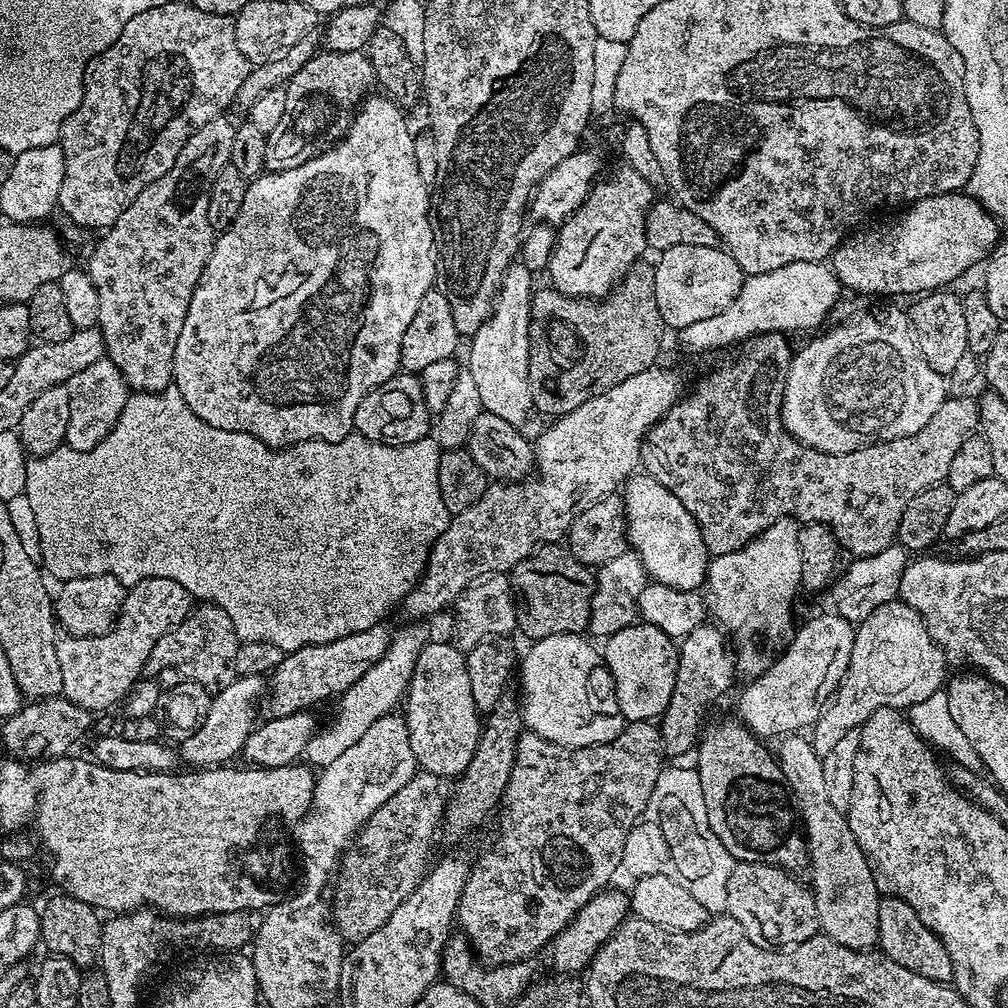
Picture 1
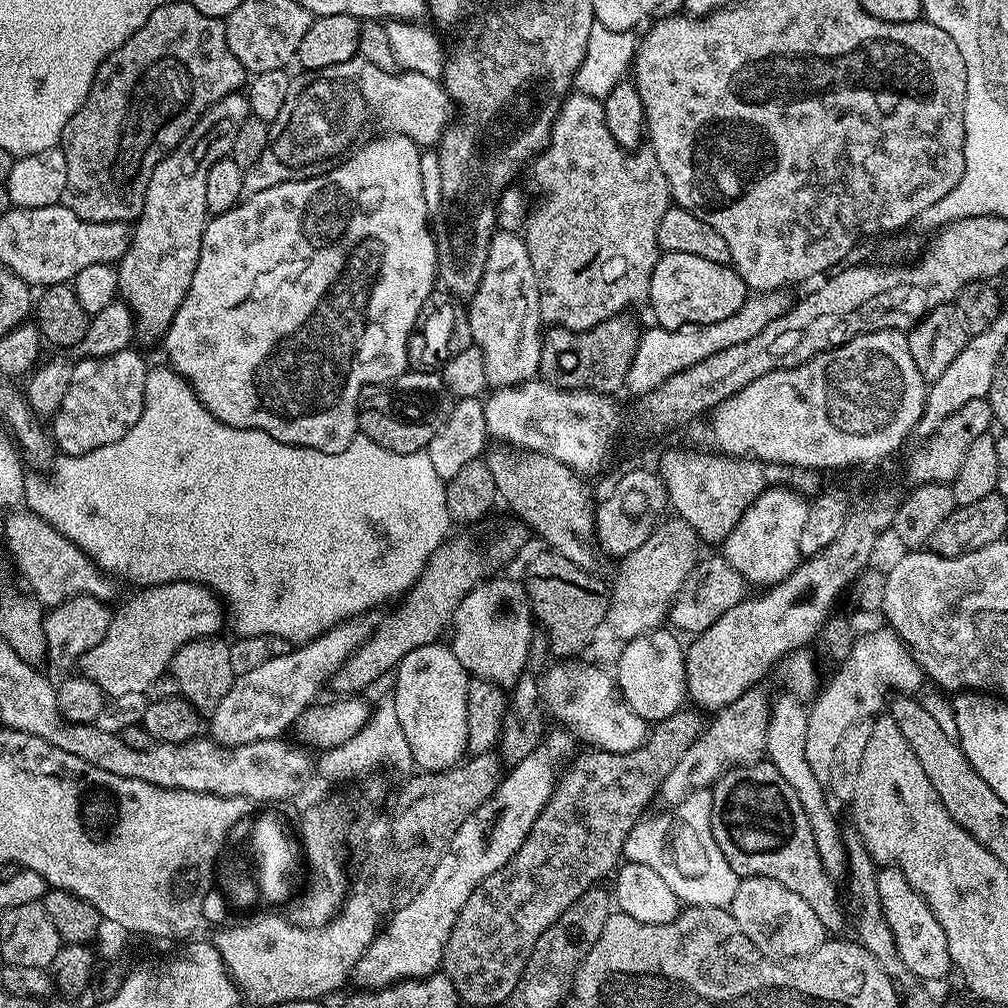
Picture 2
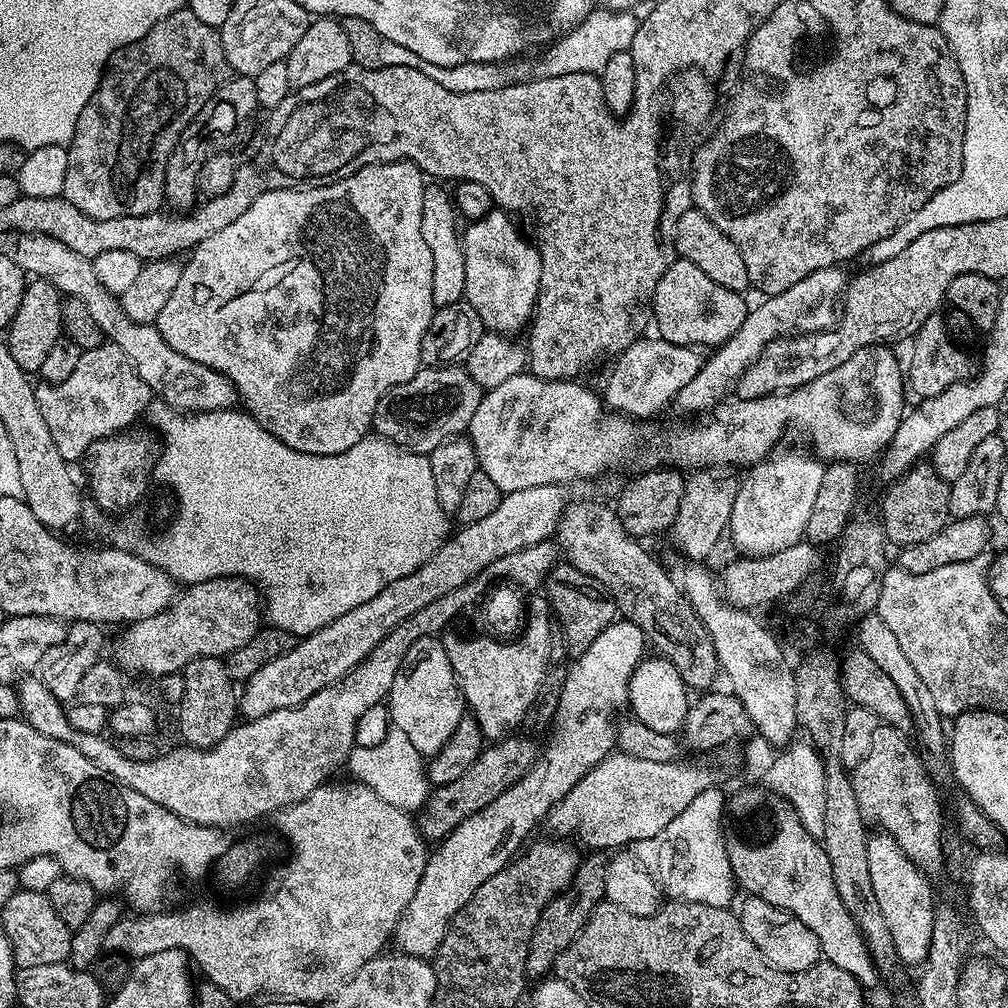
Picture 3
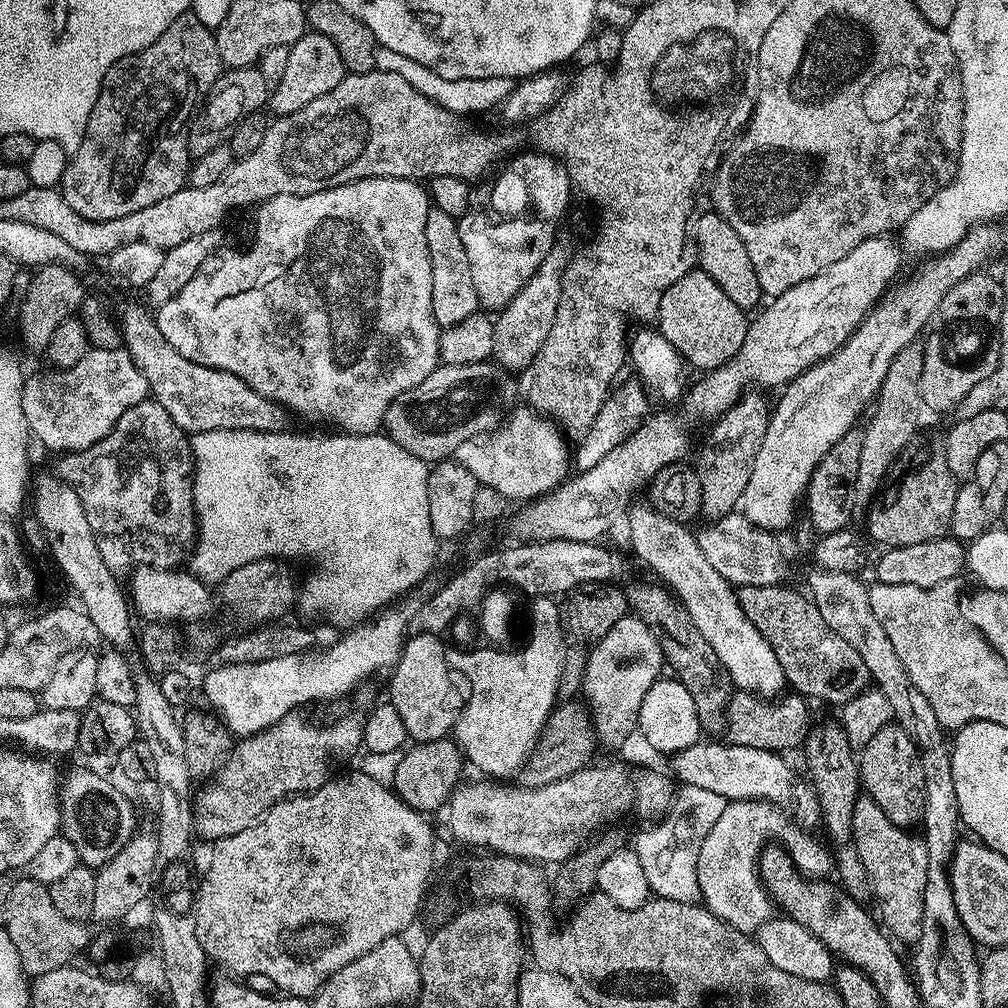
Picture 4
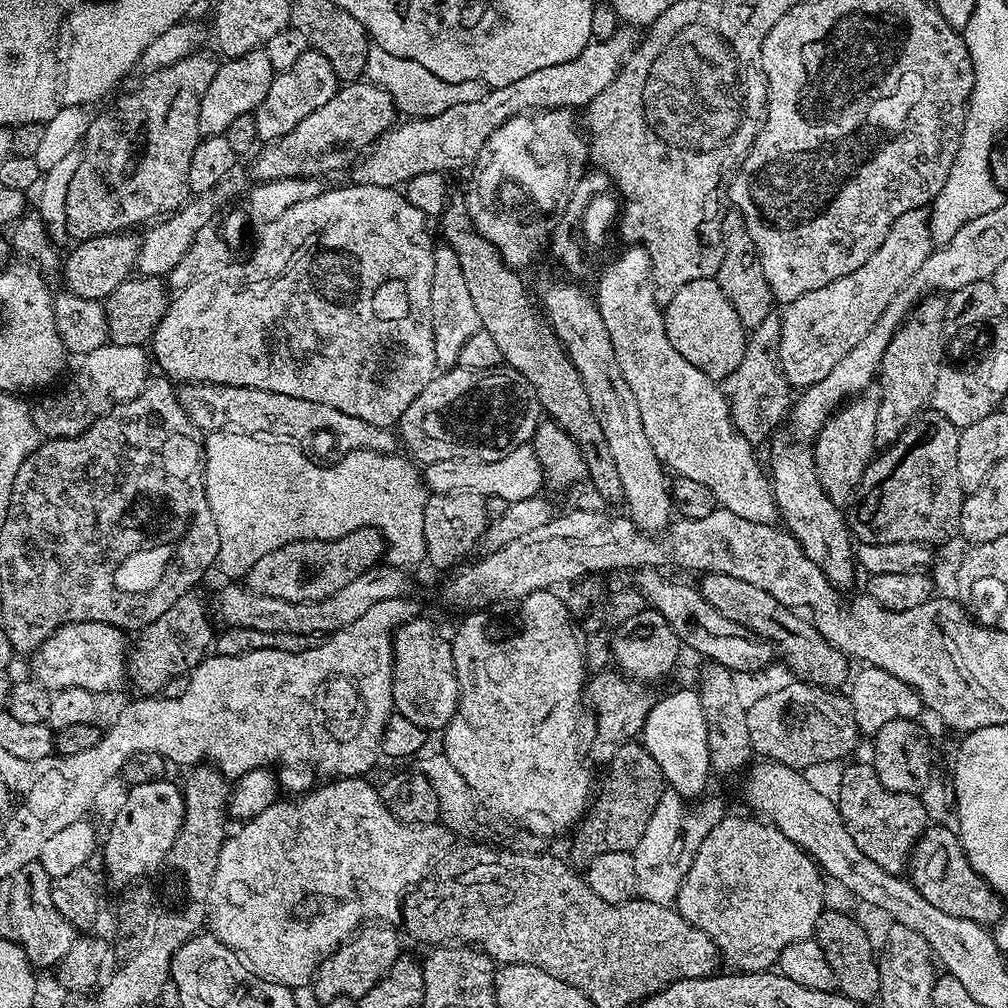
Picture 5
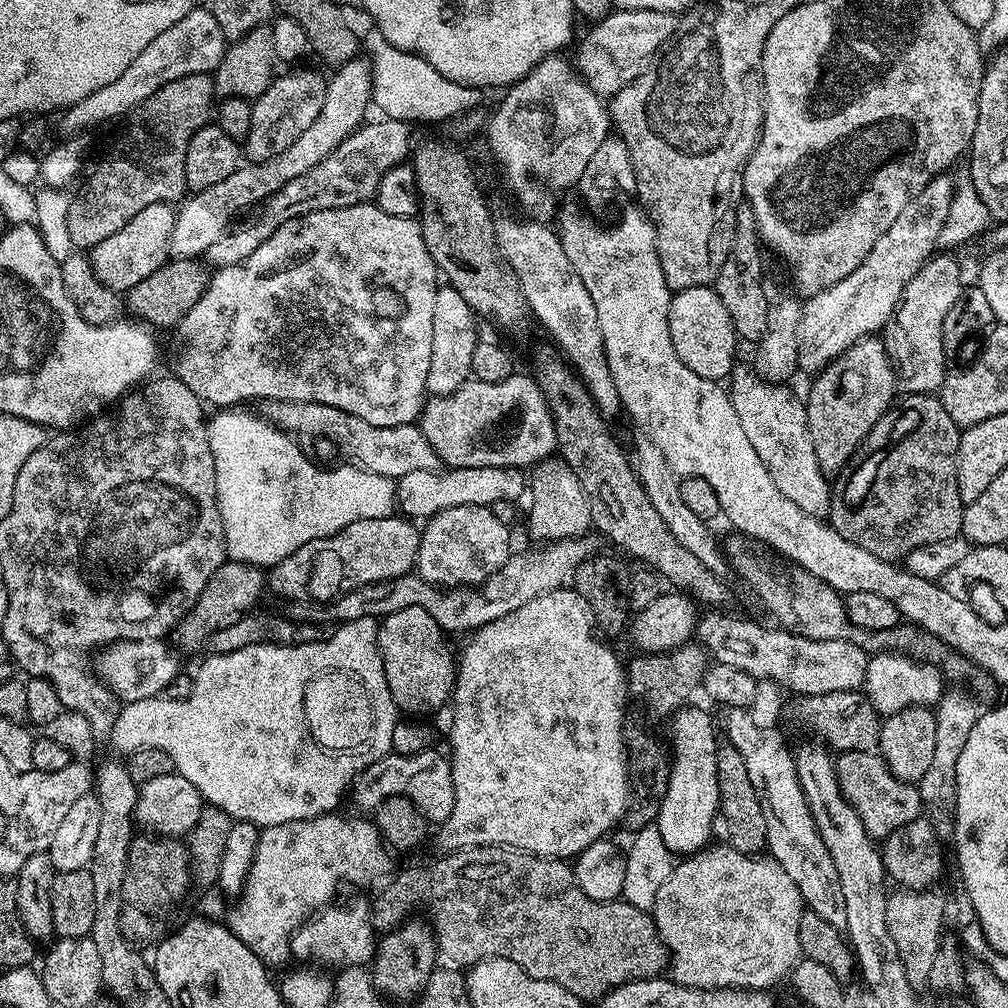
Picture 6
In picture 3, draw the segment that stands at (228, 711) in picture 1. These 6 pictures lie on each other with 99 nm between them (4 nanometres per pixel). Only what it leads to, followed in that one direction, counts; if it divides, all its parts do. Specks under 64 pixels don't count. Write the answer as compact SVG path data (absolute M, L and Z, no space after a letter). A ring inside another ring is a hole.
M547 484L530 486L530 490L503 493L498 507L487 518L463 525L457 536L456 533L449 535L443 546L425 564L418 566L414 574L406 574L406 578L398 578L398 582L390 582L390 586L374 594L370 602L362 602L362 606L348 610L346 614L342 614L342 618L334 618L334 622L322 626L322 630L297 639L295 646L286 650L286 654L274 658L274 662L266 662L266 666L262 666L262 670L258 670L258 674L254 674L243 685L244 692L242 688L238 696L239 715L247 721L262 718L274 710L296 708L302 702L306 702L306 698L318 694L318 690L338 682L346 673L358 667L366 658L366 654L370 654L370 650L374 650L374 646L378 646L378 642L382 642L382 638L386 638L390 630L394 630L394 626L402 622L402 618L410 618L414 610L422 610L422 606L430 606L430 602L442 598L442 594L450 594L450 590L458 590L458 586L470 582L478 573L486 570L490 562L498 562L498 558L506 558L506 554L514 554L518 550L529 548L531 544L540 544L543 540L553 537L566 507L564 491L561 485Z

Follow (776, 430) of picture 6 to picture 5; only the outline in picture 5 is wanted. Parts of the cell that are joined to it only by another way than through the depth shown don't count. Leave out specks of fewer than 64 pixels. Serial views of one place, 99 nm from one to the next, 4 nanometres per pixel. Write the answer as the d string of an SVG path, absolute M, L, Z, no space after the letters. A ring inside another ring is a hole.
M780 440L772 448L770 483L776 500L779 519L783 527L802 546L806 558L822 570L829 583L838 590L845 590L856 580L858 565L854 559L854 540L848 531L845 513L822 490L816 473L813 453L799 443L787 444Z

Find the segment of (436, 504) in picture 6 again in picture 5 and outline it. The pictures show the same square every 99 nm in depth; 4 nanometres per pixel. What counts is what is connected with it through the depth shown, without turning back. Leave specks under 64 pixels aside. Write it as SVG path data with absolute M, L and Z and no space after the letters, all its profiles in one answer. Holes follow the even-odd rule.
M531 446L515 448L509 456L504 456L501 460L494 462L485 460L434 462L423 469L422 475L429 493L432 494L453 490L471 490L480 493L485 498L497 496L508 501L509 504L541 495L546 484L544 468L538 462L536 451Z

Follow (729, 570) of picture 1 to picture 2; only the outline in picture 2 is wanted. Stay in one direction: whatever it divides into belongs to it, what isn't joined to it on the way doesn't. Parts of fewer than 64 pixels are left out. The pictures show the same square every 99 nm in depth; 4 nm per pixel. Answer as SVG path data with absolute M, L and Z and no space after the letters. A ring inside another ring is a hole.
M787 486L767 488L742 514L742 518L722 541L724 560L749 585L771 586L782 582L801 562L798 541L806 522L809 501Z

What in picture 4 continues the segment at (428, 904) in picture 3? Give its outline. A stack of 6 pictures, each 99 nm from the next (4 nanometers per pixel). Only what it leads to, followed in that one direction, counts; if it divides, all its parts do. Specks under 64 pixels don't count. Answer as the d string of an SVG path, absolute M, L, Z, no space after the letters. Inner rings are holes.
M629 614L618 618L612 629L591 645L582 696L591 711L597 741L603 747L605 744L608 748L620 748L637 731L642 698L646 698L650 686L661 679L660 671L666 668L666 648L659 639L657 629L639 616Z

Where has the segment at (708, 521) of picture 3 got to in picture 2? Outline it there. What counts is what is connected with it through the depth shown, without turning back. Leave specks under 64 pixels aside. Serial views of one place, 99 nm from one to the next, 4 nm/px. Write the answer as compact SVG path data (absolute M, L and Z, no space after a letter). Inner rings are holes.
M665 519L634 554L619 561L616 581L611 581L608 597L607 631L627 642L647 632L655 632L665 623L672 599L695 573L698 563L698 537L685 520ZM668 520L668 521L667 521Z

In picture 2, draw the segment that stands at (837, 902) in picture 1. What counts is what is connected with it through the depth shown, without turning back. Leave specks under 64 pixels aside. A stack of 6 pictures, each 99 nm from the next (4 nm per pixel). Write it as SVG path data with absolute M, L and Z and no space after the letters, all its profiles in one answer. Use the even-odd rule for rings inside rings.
M783 694L777 700L773 699L768 714L768 729L766 730L766 760L774 765L778 774L794 786L794 794L798 794L798 802L802 802L802 810L810 818L810 830L814 830L814 846L818 846L818 858L822 858L822 866L834 878L845 875L848 866L848 855L844 849L842 827L832 813L833 805L826 795L826 788L816 779L814 770L810 770L810 762L806 762L806 722L808 708L797 697Z

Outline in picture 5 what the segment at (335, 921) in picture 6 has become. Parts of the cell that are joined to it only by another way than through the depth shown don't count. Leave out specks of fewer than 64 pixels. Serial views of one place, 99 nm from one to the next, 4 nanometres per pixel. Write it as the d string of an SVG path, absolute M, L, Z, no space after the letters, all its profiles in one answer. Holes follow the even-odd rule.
M364 926L360 931L335 952L331 952L316 970L310 985L321 1005L326 1006L332 1000L359 998L364 996L390 970L390 966L401 955L400 940L396 937L397 929L392 926Z

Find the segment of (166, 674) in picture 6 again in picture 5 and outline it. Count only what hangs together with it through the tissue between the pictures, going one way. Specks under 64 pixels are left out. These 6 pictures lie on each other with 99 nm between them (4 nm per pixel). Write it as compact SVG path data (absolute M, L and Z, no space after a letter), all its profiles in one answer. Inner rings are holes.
M79 620L73 624L63 624L57 632L50 634L42 646L31 653L32 672L31 679L36 680L49 692L55 694L63 688L82 688L97 694L103 692L116 692L126 684L128 674L128 653L130 640L127 640L125 629L115 628L102 622L93 620Z

